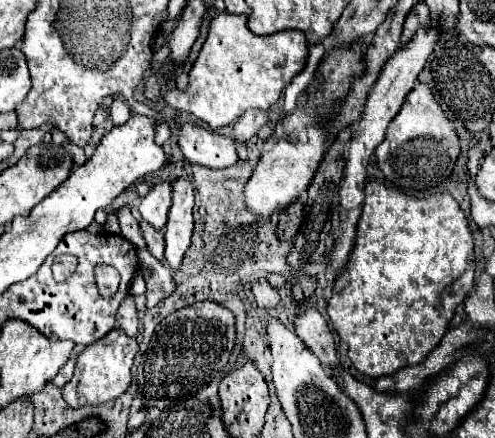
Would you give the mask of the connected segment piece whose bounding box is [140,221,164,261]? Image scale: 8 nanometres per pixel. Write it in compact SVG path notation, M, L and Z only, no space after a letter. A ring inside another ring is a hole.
M140 221L140 229L142 229L142 235L148 243L148 251L158 259L162 261L162 253L164 253L164 235L162 231L150 227L146 221Z

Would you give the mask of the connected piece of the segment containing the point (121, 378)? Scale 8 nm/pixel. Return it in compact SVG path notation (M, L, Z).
M112 329L106 337L102 337L94 345L84 347L82 353L78 355L74 377L64 385L64 401L72 409L78 409L84 405L100 405L120 397L132 383L130 369L136 353L138 353L136 339L128 337L120 329Z

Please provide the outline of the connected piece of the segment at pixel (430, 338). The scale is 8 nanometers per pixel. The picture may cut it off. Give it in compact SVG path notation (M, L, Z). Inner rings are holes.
M370 181L366 185L364 193L366 193L366 199L364 199L362 215L360 215L360 221L358 221L358 227L356 227L354 249L352 249L352 253L348 257L346 269L338 277L340 283L332 285L332 295L328 299L326 311L330 315L330 321L332 321L334 329L336 329L336 333L340 335L340 339L344 343L348 343L348 357L350 357L352 365L362 375L368 375L368 377L376 379L376 377L382 377L382 375L392 375L392 373L396 373L402 367L418 365L432 353L432 349L444 337L444 333L448 329L448 323L450 323L450 319L456 313L456 307L464 301L464 297L472 289L472 285L474 285L474 269L476 267L474 267L474 241L472 241L472 233L470 233L470 227L468 227L468 219L462 213L462 209L458 207L458 203L448 193L442 193L442 201L422 201L422 199L416 199L416 197L406 197L404 193L398 193L394 189L388 189L388 187L380 185L378 181Z

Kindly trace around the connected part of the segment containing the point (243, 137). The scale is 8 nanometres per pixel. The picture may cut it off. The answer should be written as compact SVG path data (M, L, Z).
M248 109L232 129L234 141L244 143L244 141L252 139L252 135L256 135L258 129L262 125L266 125L266 121L268 121L268 113L258 113L258 109Z

